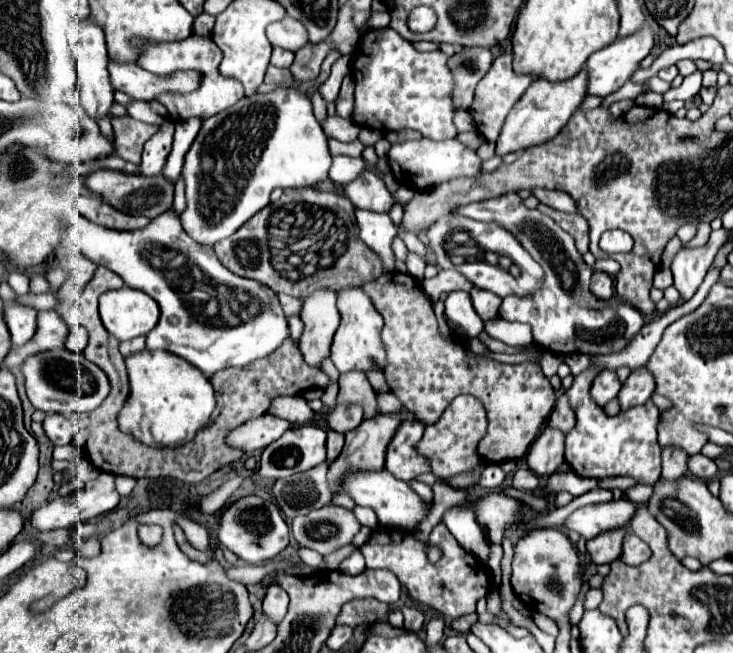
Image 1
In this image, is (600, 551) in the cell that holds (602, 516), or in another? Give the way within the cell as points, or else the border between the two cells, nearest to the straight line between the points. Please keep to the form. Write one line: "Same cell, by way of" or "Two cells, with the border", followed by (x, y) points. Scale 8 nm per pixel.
Two cells, with the border (587, 542), (593, 539), (593, 537), (597, 537), (597, 535), (600, 535), (602, 532), (610, 531), (611, 529), (616, 529), (619, 527), (629, 528)

